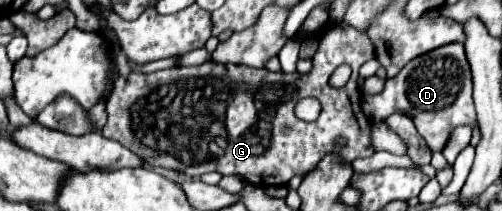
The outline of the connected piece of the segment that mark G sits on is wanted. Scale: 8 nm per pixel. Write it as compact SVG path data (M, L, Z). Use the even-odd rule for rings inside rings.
M340 24L322 36L320 48L314 54L314 70L310 74L284 74L270 72L266 68L248 68L242 64L220 64L208 60L200 66L178 66L152 74L132 72L128 78L120 76L110 98L106 100L108 122L102 128L102 136L116 140L150 166L162 166L168 170L182 172L192 178L200 178L208 172L240 174L252 186L286 186L294 176L306 176L312 172L326 154L338 154L344 164L352 164L354 158L372 156L372 120L362 112L362 92L358 90L358 68L376 56L374 44L364 32L352 26ZM348 64L352 76L346 86L332 88L328 84L330 74L340 66ZM312 96L320 100L322 112L316 122L304 122L296 118L294 108L298 100ZM334 138L348 138L346 148L334 148Z

